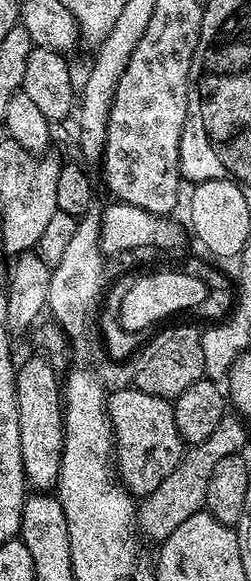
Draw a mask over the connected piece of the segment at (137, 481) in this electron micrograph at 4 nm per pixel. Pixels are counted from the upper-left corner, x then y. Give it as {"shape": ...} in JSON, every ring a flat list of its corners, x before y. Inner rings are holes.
{"shape":[[135,388,111,391,106,401,114,431,114,462,121,483,133,496,154,492,154,488,178,468,186,449,186,443,180,439,178,424,174,424,173,403]]}

